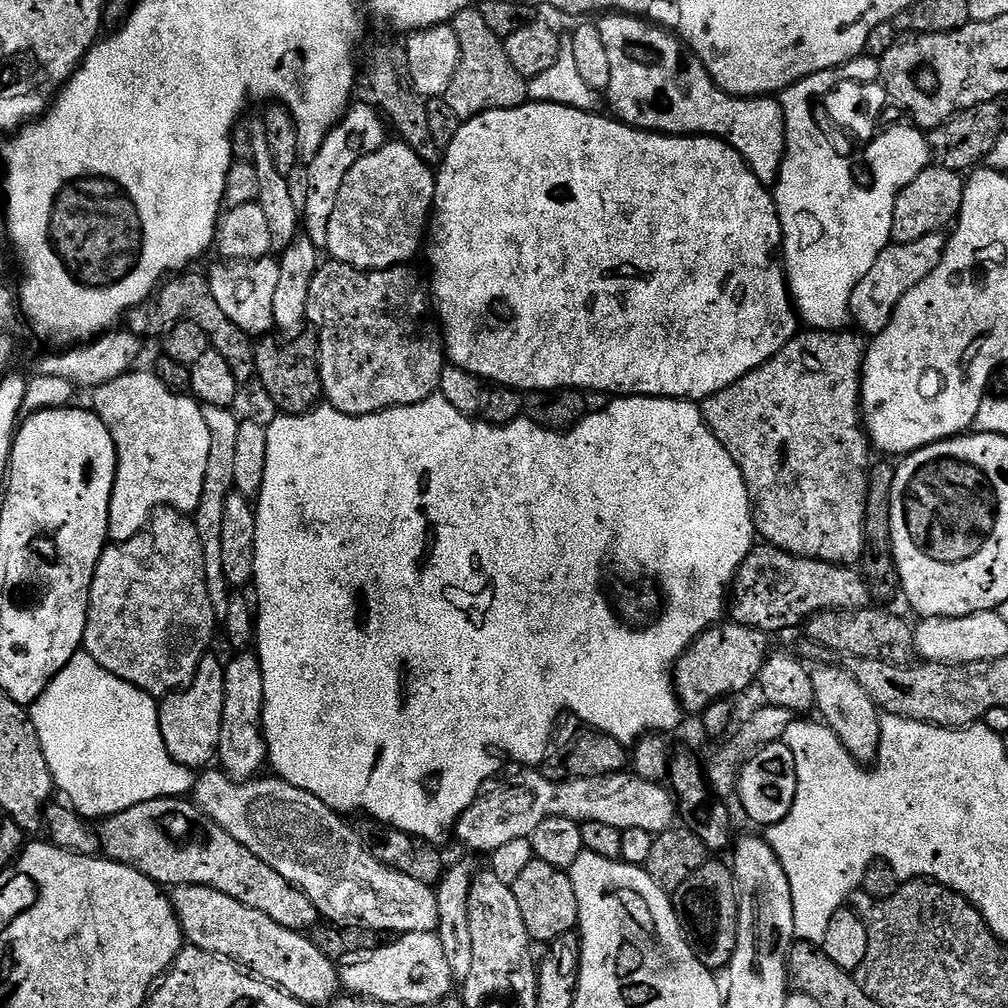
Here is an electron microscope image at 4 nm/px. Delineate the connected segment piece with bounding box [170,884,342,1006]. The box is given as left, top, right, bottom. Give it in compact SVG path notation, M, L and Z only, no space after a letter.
M201 884L173 887L170 899L180 929L184 931L184 939L191 947L231 960L241 969L298 998L305 1006L328 1006L337 999L342 988L337 965L332 957L322 954L305 933L286 930L286 926L278 926L274 918L266 918L262 910L254 910L230 898L230 894L222 894Z

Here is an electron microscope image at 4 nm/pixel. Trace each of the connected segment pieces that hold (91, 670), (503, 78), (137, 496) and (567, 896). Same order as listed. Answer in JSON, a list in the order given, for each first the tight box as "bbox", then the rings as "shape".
[{"bbox":[30,650,193,818],"shape":[[[81,650],[77,652],[76,657],[48,683],[48,689],[41,694],[40,699],[37,700],[35,704],[31,705],[30,715],[34,722],[34,730],[42,742],[42,750],[46,754],[46,762],[50,766],[53,785],[55,785],[59,791],[61,788],[61,790],[68,795],[68,797],[66,797],[67,803],[85,818],[93,818],[92,816],[96,816],[95,818],[113,816],[122,810],[130,810],[130,806],[138,806],[142,802],[150,802],[158,798],[166,798],[167,796],[179,796],[184,798],[193,791],[193,769],[182,766],[178,762],[174,762],[174,758],[166,750],[166,742],[162,742],[160,709],[157,701],[150,694],[146,694],[141,688],[136,688],[130,682],[126,682],[122,678],[110,674],[110,670],[98,666],[98,662],[94,662],[94,658],[86,651]]]},{"bbox":[442,6,529,121],"shape":[[[473,6],[459,12],[451,21],[451,26],[458,34],[460,61],[458,70],[454,70],[454,82],[450,82],[442,98],[450,110],[458,114],[460,121],[473,120],[483,112],[510,110],[529,103],[528,80],[514,70],[510,58],[506,58],[504,41],[494,34],[494,30],[490,30],[490,26],[486,26],[479,7]]]},{"bbox":[91,371,210,544],"shape":[[[140,371],[127,372],[91,393],[91,407],[110,430],[116,447],[116,481],[108,515],[108,539],[114,544],[134,539],[158,508],[195,513],[198,502],[202,502],[202,482],[206,482],[206,462],[210,459],[210,429],[202,418],[201,405],[191,395],[172,392],[151,371]]]},{"bbox":[512,858,578,942],"shape":[[[533,858],[530,866],[522,870],[518,882],[512,885],[514,899],[522,910],[522,922],[526,922],[526,930],[533,941],[550,942],[567,932],[576,932],[578,918],[578,894],[574,890],[574,882],[567,871],[550,866],[550,862],[542,862]]]}]

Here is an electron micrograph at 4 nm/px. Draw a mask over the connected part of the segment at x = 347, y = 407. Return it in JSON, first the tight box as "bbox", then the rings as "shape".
{"bbox":[308,259,446,416],"shape":[[[329,259],[327,261],[328,264],[328,300],[324,300],[320,304],[320,308],[316,308],[316,306],[309,307],[308,309],[308,320],[311,323],[316,323],[316,328],[320,331],[320,356],[318,355],[318,367],[320,369],[320,386],[322,389],[322,396],[325,401],[331,407],[336,408],[342,414],[346,414],[347,416],[369,416],[370,414],[374,414],[375,412],[384,412],[387,408],[401,408],[402,406],[410,406],[411,404],[417,404],[418,402],[422,402],[426,398],[430,398],[431,396],[437,395],[440,391],[440,379],[442,378],[442,370],[446,367],[446,349],[444,346],[444,334],[438,323],[437,317],[434,315],[433,309],[430,307],[430,292],[426,287],[426,280],[419,276],[418,273],[412,269],[412,266],[401,266],[398,268],[383,268],[382,270],[378,270],[377,272],[366,272],[362,268],[355,268],[354,266],[350,266],[349,264],[343,264],[342,262],[338,262],[334,259]]]}

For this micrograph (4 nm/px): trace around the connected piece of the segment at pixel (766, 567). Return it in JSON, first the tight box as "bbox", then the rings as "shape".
{"bbox":[730,546,873,634],"shape":[[[771,546],[753,547],[752,552],[736,571],[736,577],[730,585],[731,619],[747,628],[756,628],[759,632],[769,634],[780,632],[783,628],[796,628],[800,623],[803,625],[805,622],[837,608],[871,608],[873,604],[873,590],[859,567],[831,560],[805,560],[802,556],[795,556]]]}

